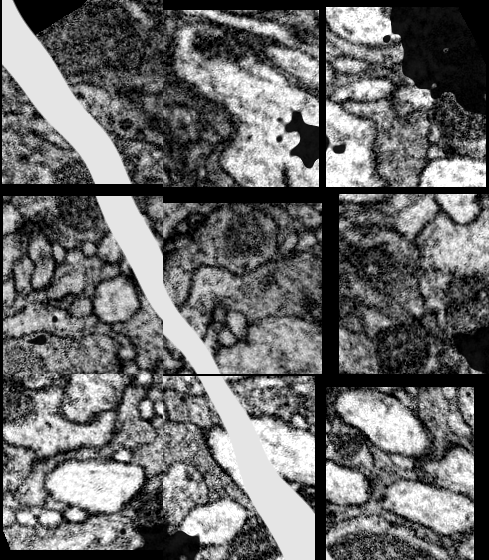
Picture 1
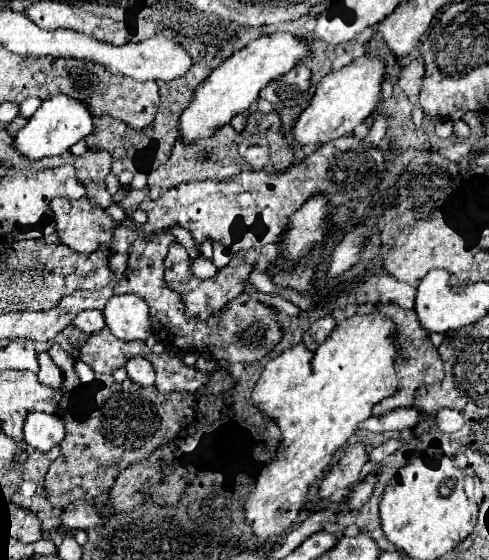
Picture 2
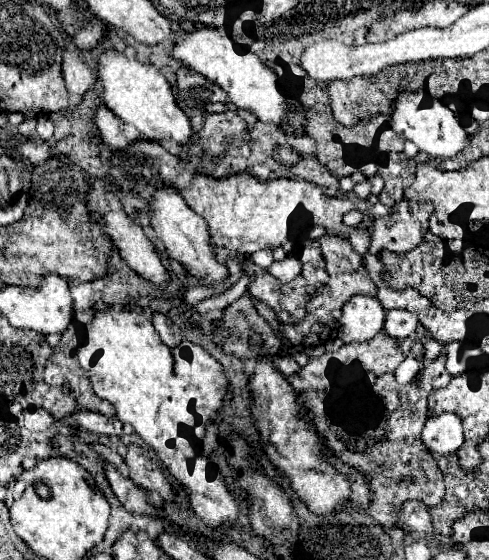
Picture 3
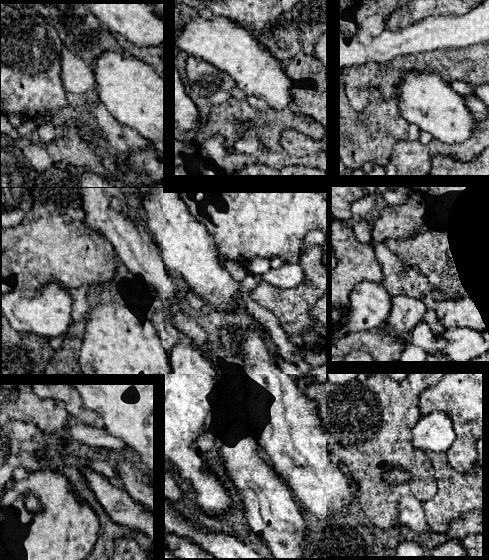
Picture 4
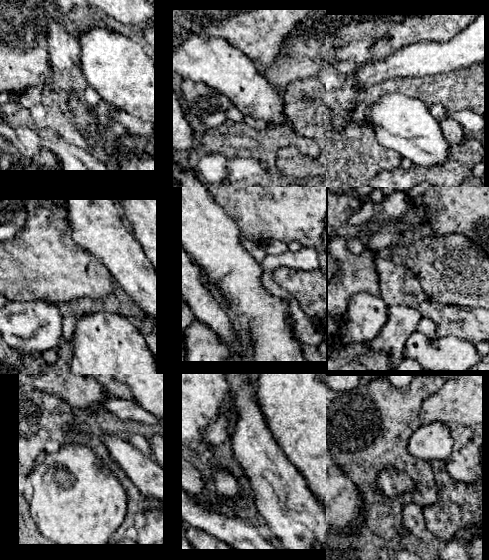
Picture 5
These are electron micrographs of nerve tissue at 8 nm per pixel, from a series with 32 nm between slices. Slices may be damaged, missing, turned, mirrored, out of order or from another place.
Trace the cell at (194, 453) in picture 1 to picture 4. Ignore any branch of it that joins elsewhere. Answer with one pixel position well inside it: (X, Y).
(358, 137)

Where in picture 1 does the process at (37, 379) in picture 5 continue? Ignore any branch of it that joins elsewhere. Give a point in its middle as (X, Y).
(480, 124)

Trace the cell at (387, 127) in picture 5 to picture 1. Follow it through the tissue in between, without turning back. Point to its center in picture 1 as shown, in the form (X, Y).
(104, 487)

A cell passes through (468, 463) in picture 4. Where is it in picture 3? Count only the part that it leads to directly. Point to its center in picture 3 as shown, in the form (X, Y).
(482, 398)

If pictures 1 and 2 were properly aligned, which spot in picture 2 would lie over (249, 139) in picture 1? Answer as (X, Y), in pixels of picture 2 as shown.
(283, 414)

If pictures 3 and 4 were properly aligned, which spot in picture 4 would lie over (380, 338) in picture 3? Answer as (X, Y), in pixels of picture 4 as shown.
(386, 325)

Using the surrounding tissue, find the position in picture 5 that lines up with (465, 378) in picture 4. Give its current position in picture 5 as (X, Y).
(465, 384)

